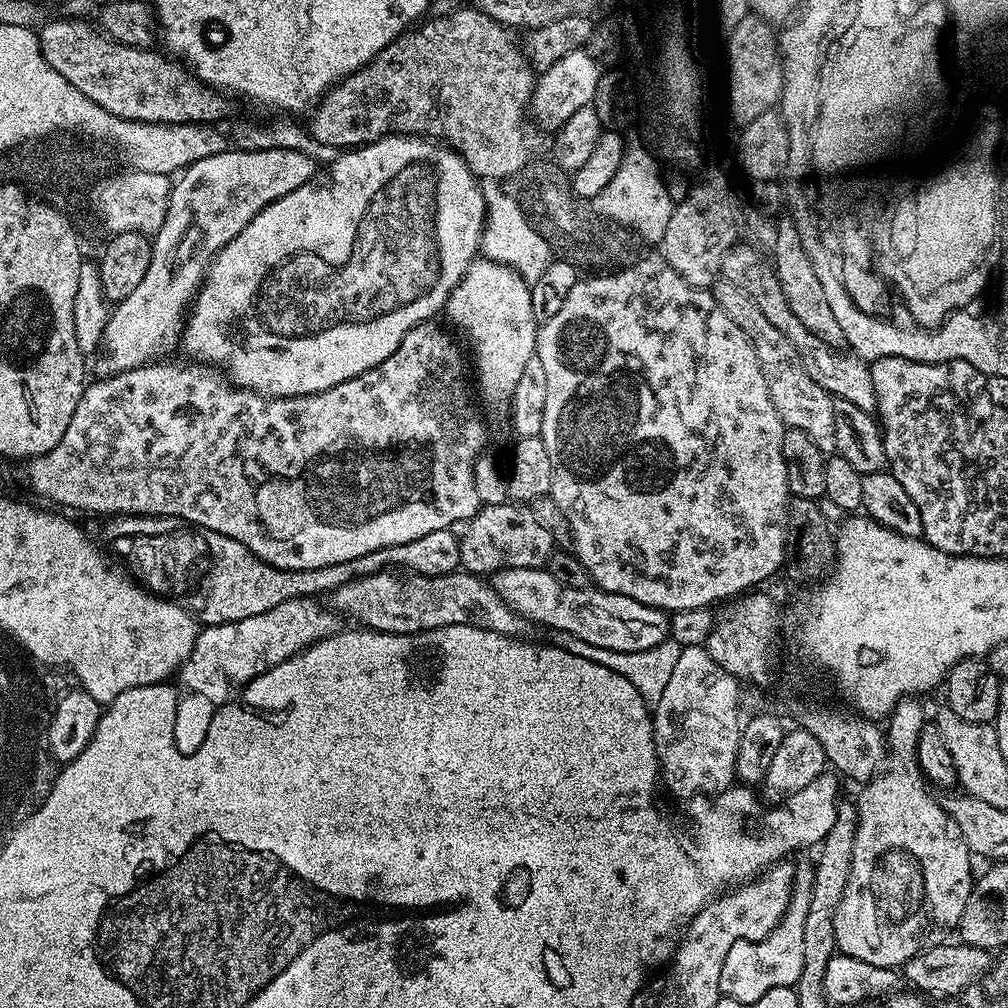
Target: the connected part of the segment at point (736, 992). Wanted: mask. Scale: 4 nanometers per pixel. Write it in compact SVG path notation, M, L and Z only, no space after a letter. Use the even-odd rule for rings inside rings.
M797 875L794 880L792 897L784 917L765 940L740 940L730 946L726 962L722 966L721 996L729 996L738 1002L758 1002L762 994L775 988L790 988L802 974L802 953L806 914L810 910L812 882L807 875Z

